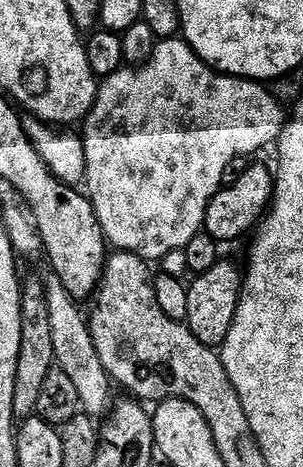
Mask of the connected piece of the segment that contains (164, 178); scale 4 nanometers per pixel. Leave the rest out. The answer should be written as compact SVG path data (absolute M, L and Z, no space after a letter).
M181 36L158 41L151 60L147 60L136 68L123 68L98 85L95 104L83 120L85 155L87 156L83 186L87 191L90 204L95 208L95 216L99 216L99 224L105 233L105 241L114 251L134 254L150 264L157 264L167 256L167 252L184 250L197 234L202 233L209 201L217 195L218 190L226 181L225 173L228 172L229 165L236 158L245 158L248 154L259 153L264 146L272 147L281 137L281 130L287 121L287 110L277 103L277 98L271 91L264 90L261 86L264 85L260 81L234 78L231 74L222 74L214 70L185 43L184 37Z

